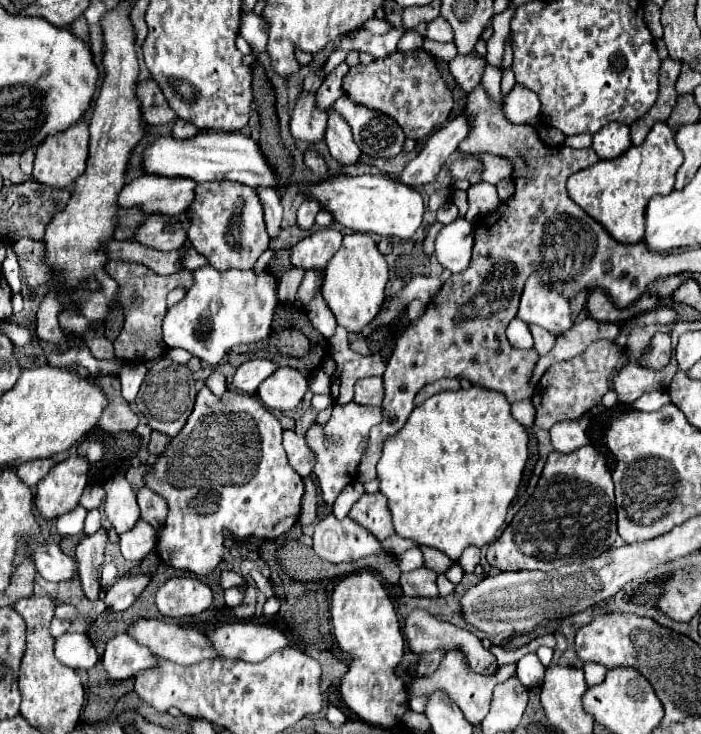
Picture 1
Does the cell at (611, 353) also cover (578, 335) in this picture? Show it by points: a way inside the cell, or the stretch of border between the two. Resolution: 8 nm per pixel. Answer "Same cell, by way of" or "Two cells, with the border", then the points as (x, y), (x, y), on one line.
Two cells, with the border (534, 389), (539, 385), (543, 374), (553, 364), (570, 360), (582, 354), (591, 344), (596, 343), (597, 340), (605, 339), (615, 342)

